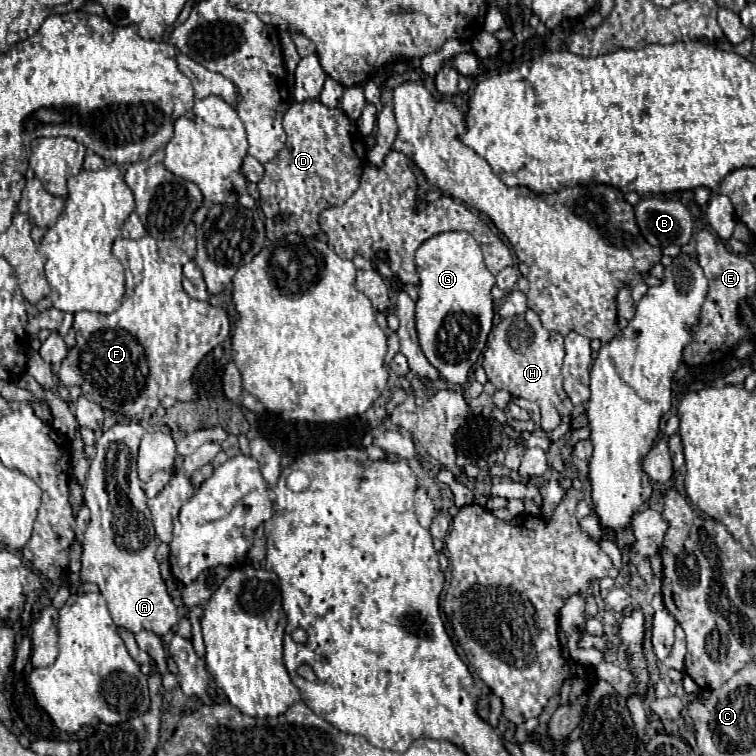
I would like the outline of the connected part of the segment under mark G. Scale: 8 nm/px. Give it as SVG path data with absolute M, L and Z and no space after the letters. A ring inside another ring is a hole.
M466 231L440 233L424 241L416 251L416 269L420 275L416 301L420 347L446 381L462 385L492 329L494 305L490 289L496 279L484 265L480 245Z

